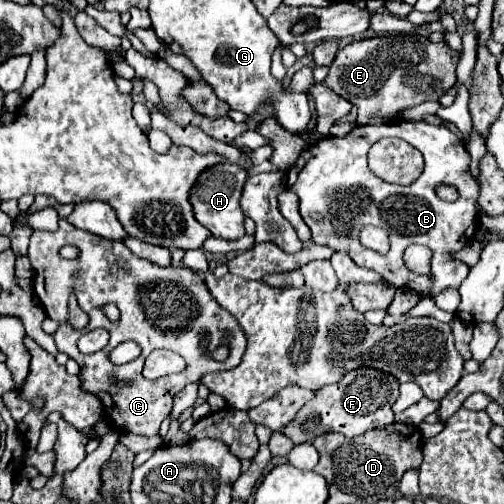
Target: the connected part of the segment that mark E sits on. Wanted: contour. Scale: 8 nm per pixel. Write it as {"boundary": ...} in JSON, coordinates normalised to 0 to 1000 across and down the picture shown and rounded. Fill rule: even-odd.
{"boundary":[[[750,69],[698,81],[675,97],[643,165],[710,212],[714,248],[754,248],[766,232],[782,232],[798,216],[865,200],[885,185],[905,165],[913,113],[889,85],[861,85],[841,69]]]}

